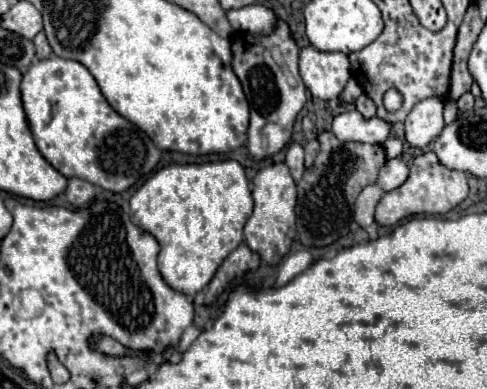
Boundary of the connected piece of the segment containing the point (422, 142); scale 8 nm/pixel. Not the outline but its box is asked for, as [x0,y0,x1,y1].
[404,96,444,148]

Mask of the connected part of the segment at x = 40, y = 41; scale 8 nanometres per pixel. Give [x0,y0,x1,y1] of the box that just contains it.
[34,32,52,58]

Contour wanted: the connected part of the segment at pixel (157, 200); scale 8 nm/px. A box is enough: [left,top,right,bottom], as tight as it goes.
[130,160,254,296]

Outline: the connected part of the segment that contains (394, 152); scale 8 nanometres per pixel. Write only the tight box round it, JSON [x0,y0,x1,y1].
[384,138,402,158]

